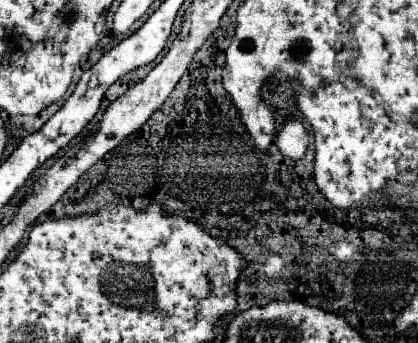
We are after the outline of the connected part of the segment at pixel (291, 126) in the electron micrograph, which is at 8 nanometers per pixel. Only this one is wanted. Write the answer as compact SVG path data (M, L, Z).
M288 117L284 127L278 133L276 145L284 157L294 159L294 161L302 159L308 149L308 131L302 125L302 121L296 117Z

